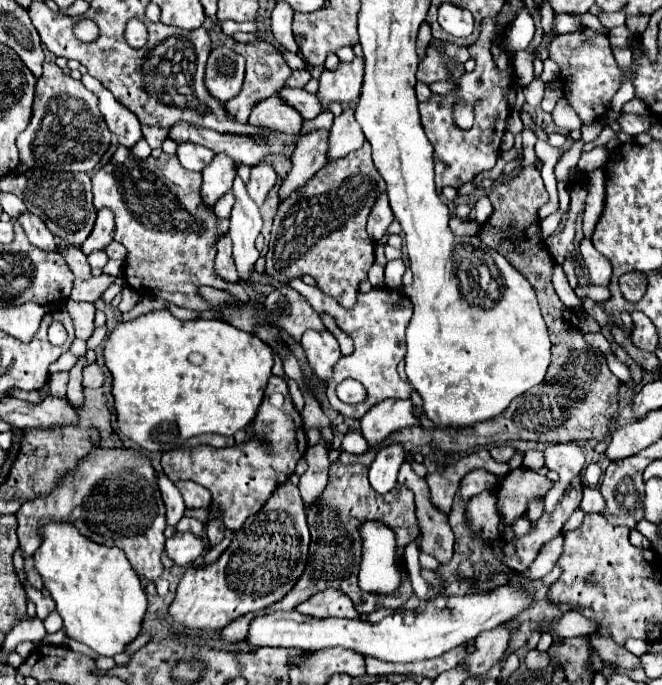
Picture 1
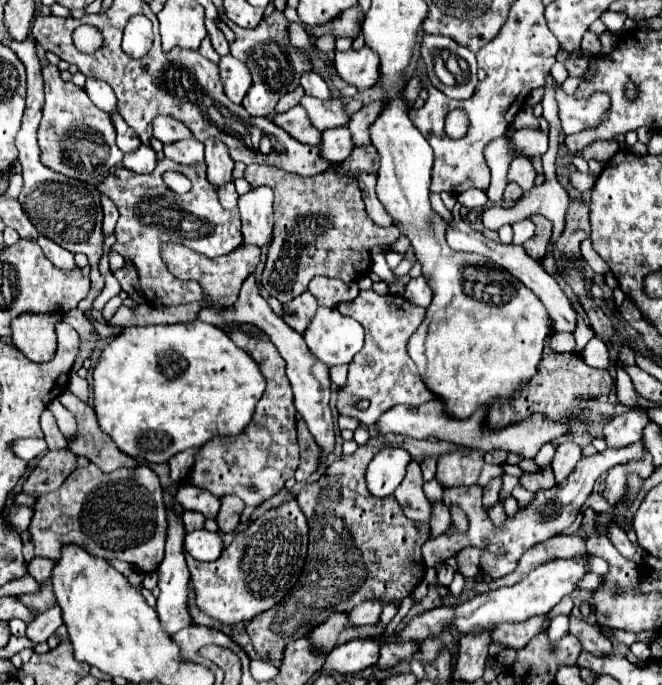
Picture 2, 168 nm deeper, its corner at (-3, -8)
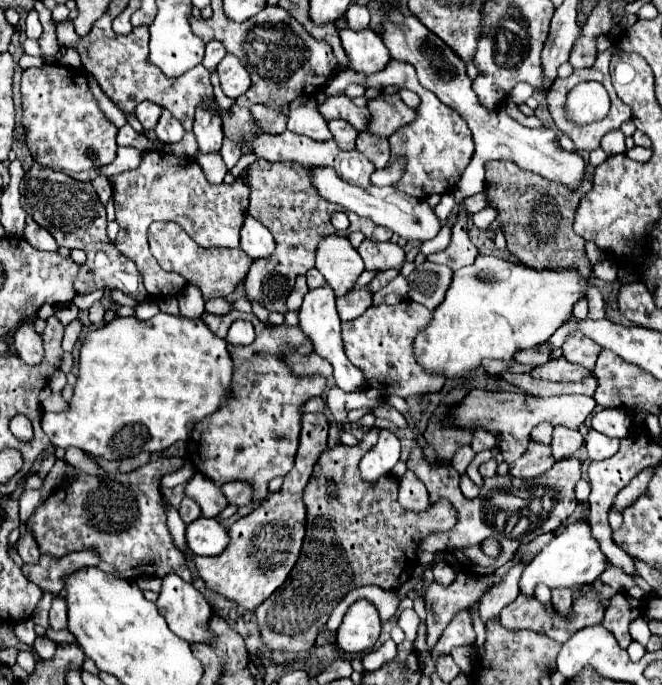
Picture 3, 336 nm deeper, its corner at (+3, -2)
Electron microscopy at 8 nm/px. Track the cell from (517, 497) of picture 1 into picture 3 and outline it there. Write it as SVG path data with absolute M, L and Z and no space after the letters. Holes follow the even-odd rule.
M531 439L527 445L527 451L515 463L509 465L509 473L519 479L533 479L543 471L547 471L549 467L553 467L553 463L555 459L551 455L551 447Z

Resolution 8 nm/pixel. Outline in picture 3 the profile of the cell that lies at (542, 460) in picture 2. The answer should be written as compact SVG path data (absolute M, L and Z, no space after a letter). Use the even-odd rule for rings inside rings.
M541 423L537 425L533 431L531 431L531 437L539 443L545 443L549 445L551 443L551 431L553 431L553 425L551 423Z

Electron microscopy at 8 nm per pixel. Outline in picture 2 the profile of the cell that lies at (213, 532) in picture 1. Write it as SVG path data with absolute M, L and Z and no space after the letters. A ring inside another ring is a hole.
M227 495L221 499L221 509L217 519L219 525L219 533L231 533L235 531L235 527L239 525L239 517L243 511L243 501L239 501L239 497L235 495Z

